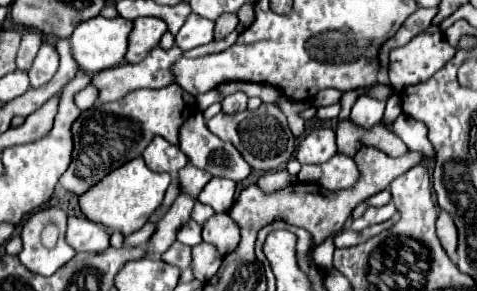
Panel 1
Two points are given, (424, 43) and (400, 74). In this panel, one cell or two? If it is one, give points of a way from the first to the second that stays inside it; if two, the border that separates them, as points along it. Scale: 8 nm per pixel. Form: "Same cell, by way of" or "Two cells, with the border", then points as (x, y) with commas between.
Same cell, by way of (419, 60)

